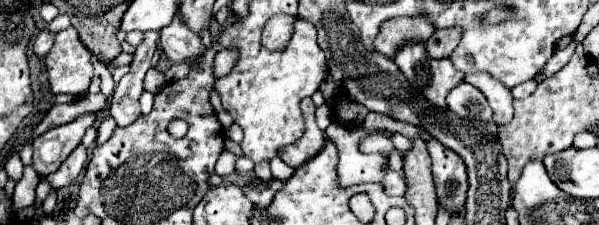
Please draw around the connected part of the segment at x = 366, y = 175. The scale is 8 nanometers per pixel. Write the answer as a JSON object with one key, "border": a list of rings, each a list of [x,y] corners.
{"border":[[[332,122],[325,133],[338,149],[336,174],[338,174],[340,186],[348,190],[360,184],[382,180],[382,170],[388,164],[388,158],[384,154],[366,156],[358,150],[360,138],[370,132],[360,130],[360,128],[346,128],[346,126]]]}

